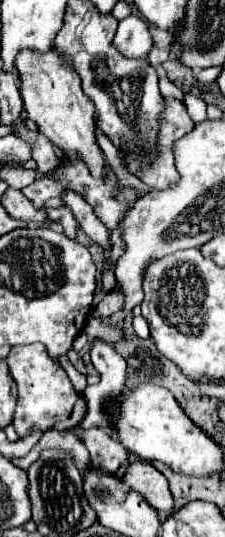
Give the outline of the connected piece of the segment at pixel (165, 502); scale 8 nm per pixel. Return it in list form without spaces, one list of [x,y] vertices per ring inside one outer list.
[[[145,460],[129,462],[123,478],[125,482],[129,482],[129,486],[133,486],[133,490],[145,494],[151,506],[157,506],[161,518],[167,518],[169,510],[173,508],[173,496],[169,492],[167,478],[157,468],[153,468]]]

